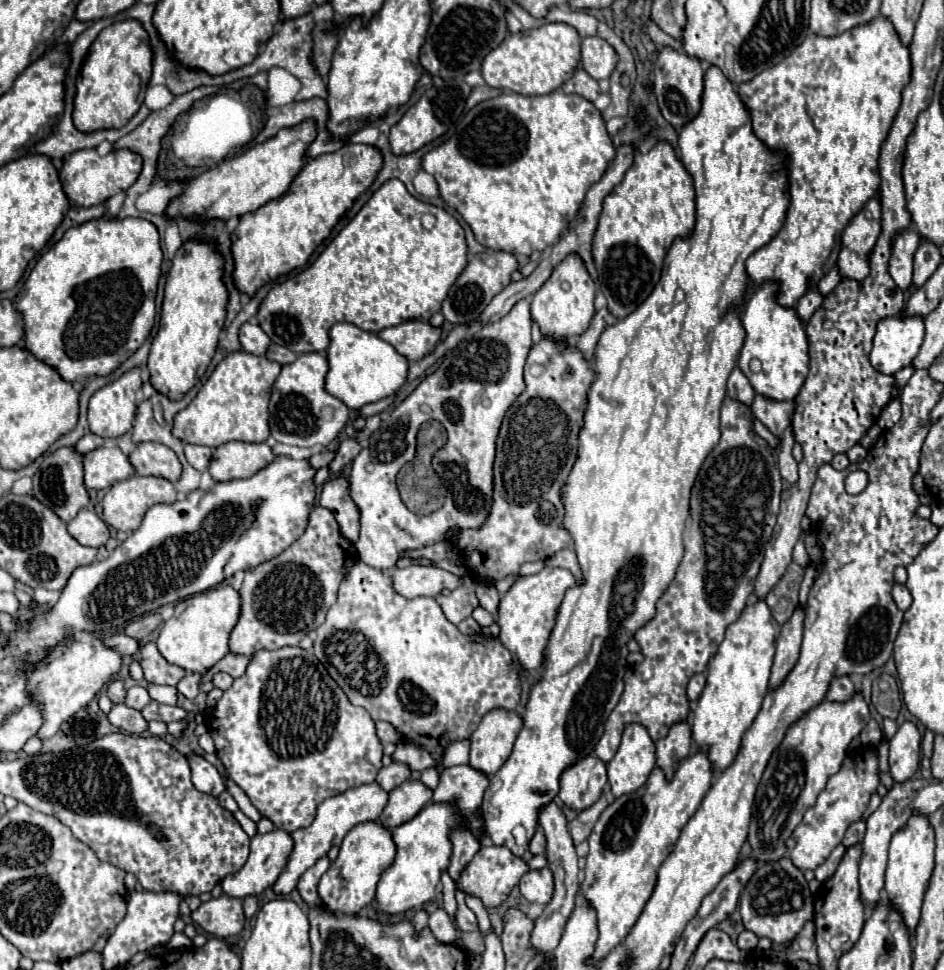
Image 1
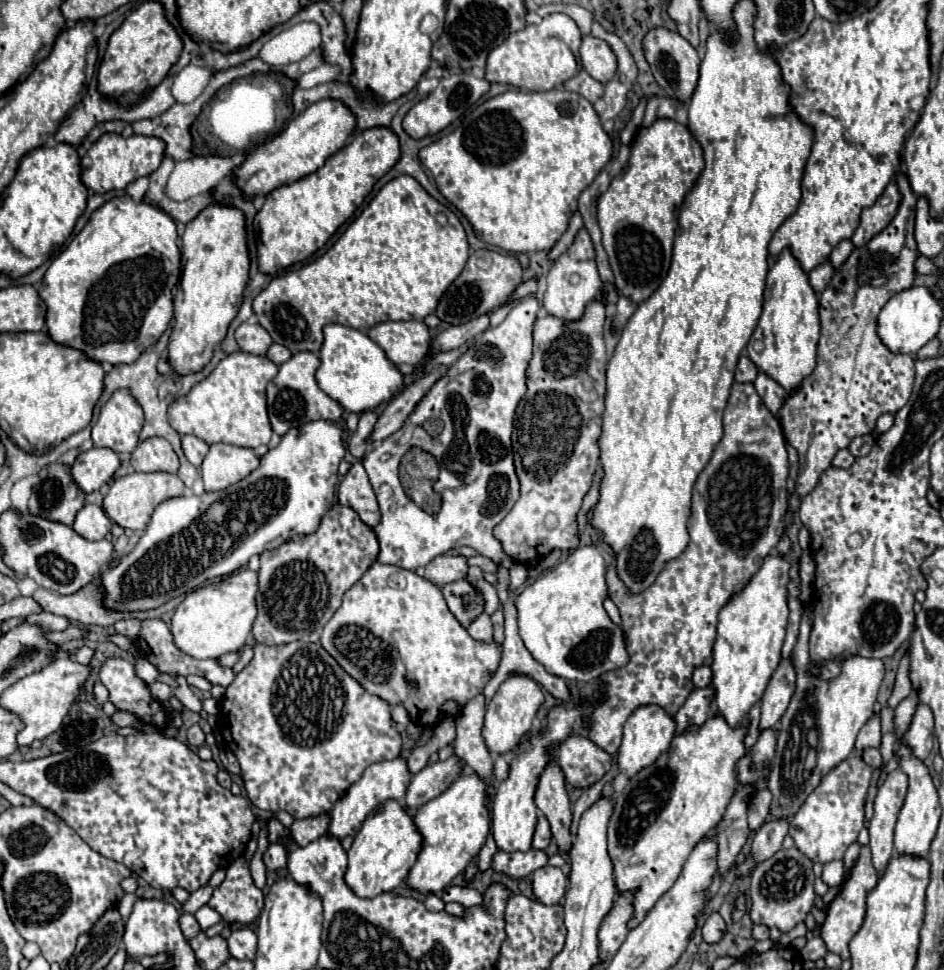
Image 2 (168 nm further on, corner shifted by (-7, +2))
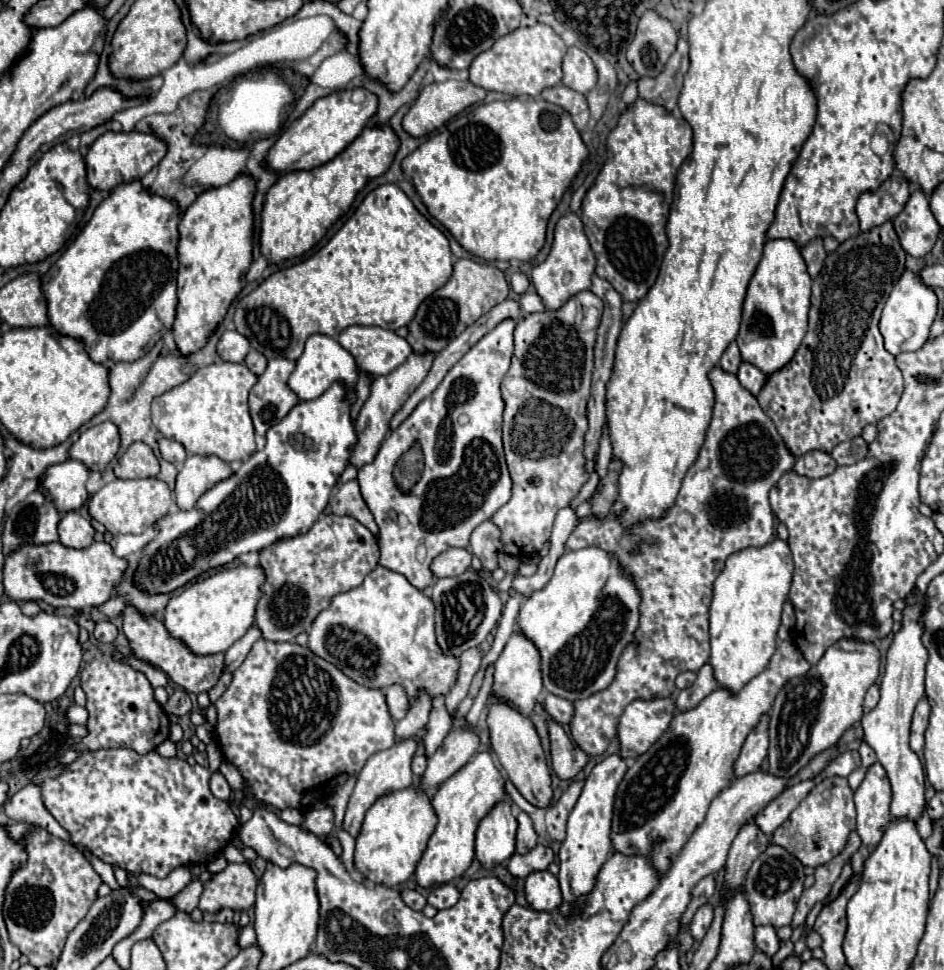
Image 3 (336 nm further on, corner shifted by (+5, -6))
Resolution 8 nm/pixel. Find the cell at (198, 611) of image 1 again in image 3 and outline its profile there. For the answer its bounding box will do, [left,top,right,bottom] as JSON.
[165,564,263,656]

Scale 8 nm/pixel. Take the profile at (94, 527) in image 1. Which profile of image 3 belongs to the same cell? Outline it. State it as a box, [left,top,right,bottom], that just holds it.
[59,512,93,548]

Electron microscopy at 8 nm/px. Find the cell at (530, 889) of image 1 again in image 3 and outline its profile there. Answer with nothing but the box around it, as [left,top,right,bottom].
[525,872,563,910]

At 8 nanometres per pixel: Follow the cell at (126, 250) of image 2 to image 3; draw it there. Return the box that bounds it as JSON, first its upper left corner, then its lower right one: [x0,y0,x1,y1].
[43,180,179,362]

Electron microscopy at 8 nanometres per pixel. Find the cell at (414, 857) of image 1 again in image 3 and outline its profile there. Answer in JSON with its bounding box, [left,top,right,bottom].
[415,752,509,888]

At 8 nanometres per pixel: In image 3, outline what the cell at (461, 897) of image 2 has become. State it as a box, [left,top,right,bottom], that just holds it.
[427,884,461,910]

